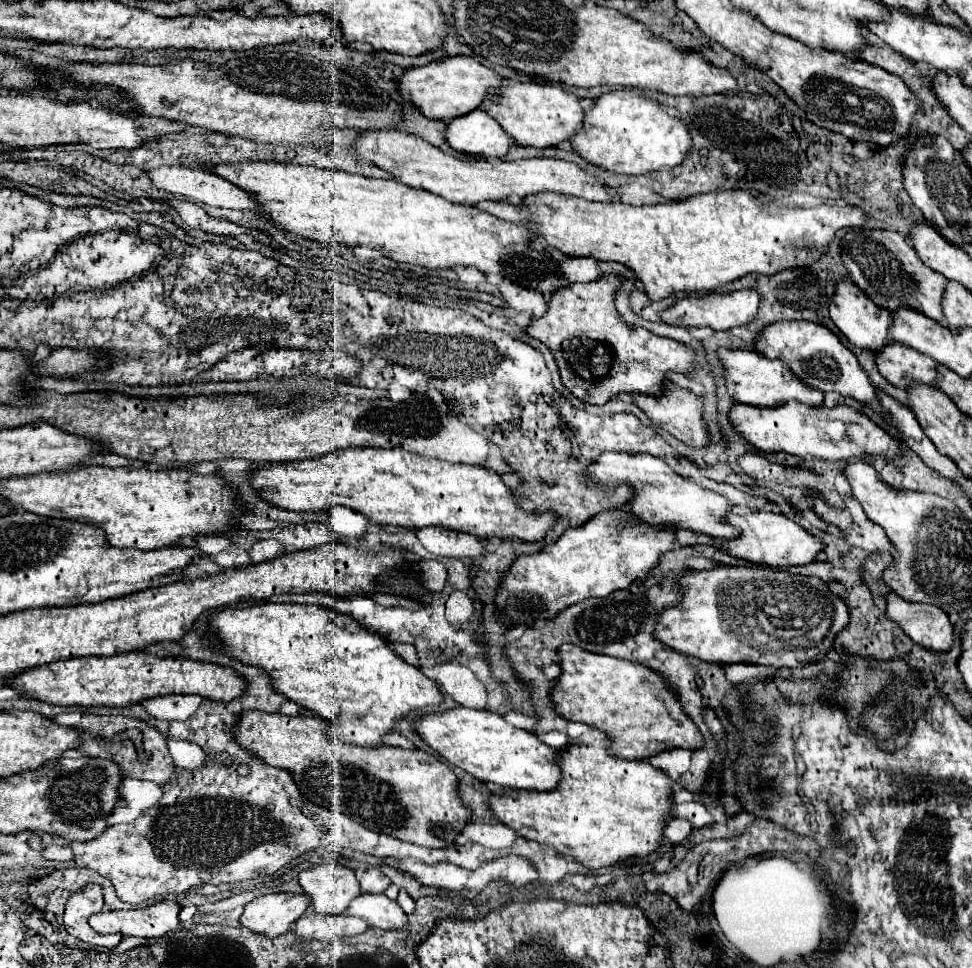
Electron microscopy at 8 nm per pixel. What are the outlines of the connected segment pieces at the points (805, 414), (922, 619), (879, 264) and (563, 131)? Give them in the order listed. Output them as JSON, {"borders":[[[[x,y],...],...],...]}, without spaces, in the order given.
{"borders":[[[[788,402],[788,406],[778,406],[778,408],[756,408],[748,404],[736,404],[730,412],[730,420],[734,428],[758,450],[762,452],[788,452],[800,458],[824,458],[824,460],[850,460],[858,458],[862,454],[882,454],[886,458],[896,458],[900,454],[898,450],[898,440],[890,438],[876,422],[872,422],[866,414],[850,408],[850,406],[804,406],[800,402]]],[[[898,594],[888,596],[886,614],[922,648],[946,652],[954,644],[954,626],[944,610],[928,604],[914,604]]],[[[850,230],[840,242],[842,246],[842,260],[844,266],[852,278],[854,284],[858,284],[864,294],[876,306],[896,312],[900,306],[908,306],[914,310],[920,310],[928,318],[942,322],[942,298],[944,298],[944,286],[948,280],[942,274],[936,274],[928,266],[924,266],[916,254],[916,250],[898,234],[888,230]]],[[[506,80],[496,98],[484,100],[480,108],[486,110],[508,132],[508,136],[514,138],[516,144],[532,148],[550,148],[570,140],[576,132],[580,132],[584,120],[584,110],[576,94],[566,92],[560,86],[540,86],[530,82]]]]}

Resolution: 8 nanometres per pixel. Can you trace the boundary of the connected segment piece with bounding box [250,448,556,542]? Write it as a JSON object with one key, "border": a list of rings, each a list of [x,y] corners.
{"border":[[[344,448],[332,454],[324,454],[320,458],[302,460],[302,462],[286,462],[286,464],[266,464],[260,470],[256,468],[252,478],[252,486],[272,504],[288,510],[306,510],[318,512],[332,506],[348,506],[356,512],[366,514],[376,524],[392,524],[404,528],[426,528],[426,526],[444,526],[458,532],[476,534],[482,538],[518,538],[522,542],[540,542],[546,532],[556,524],[556,516],[552,512],[532,514],[520,510],[516,506],[516,494],[502,480],[502,476],[490,468],[462,462],[448,462],[430,456],[420,456],[416,452],[404,448]]]}

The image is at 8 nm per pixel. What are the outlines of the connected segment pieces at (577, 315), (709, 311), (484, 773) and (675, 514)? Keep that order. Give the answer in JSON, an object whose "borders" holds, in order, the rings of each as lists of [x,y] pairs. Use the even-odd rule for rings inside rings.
{"borders":[[[[610,274],[588,284],[570,284],[552,294],[544,318],[528,326],[528,334],[544,342],[560,368],[564,386],[582,402],[606,404],[618,394],[658,396],[666,390],[668,372],[696,370],[696,352],[676,340],[656,336],[646,328],[628,326],[616,310],[616,294],[624,278]]],[[[752,288],[744,290],[734,290],[728,294],[708,294],[704,298],[682,298],[674,306],[662,312],[662,320],[666,324],[682,326],[682,328],[692,328],[692,326],[708,326],[712,330],[730,330],[736,326],[746,326],[756,318],[760,306],[760,292]]],[[[454,708],[430,716],[422,716],[416,724],[418,734],[426,744],[430,744],[434,750],[438,750],[450,764],[466,770],[474,778],[482,782],[500,784],[504,788],[512,790],[538,790],[538,792],[550,792],[560,784],[560,766],[556,762],[558,750],[550,748],[548,744],[540,742],[534,732],[516,728],[508,724],[500,714],[490,710],[472,710],[472,708]]],[[[604,452],[596,462],[590,466],[590,476],[594,482],[602,484],[618,484],[628,482],[634,486],[634,498],[630,500],[630,510],[640,516],[644,522],[654,526],[668,526],[668,528],[688,528],[692,532],[706,532],[718,540],[734,540],[740,536],[738,530],[732,528],[724,518],[730,514],[730,502],[712,492],[680,478],[662,458],[652,454],[626,454],[626,452]]]]}

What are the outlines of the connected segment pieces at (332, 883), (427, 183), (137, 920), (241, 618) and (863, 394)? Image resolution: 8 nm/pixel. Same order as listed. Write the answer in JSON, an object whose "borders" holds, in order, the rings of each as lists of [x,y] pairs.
{"borders":[[[[324,864],[300,872],[304,894],[310,898],[310,910],[316,914],[344,914],[348,904],[360,894],[354,872],[342,864]]],[[[370,130],[356,138],[356,146],[360,158],[370,160],[382,170],[394,174],[396,180],[402,180],[410,188],[422,188],[432,194],[438,194],[456,204],[478,204],[484,200],[506,202],[508,198],[518,196],[524,200],[530,194],[540,192],[562,192],[580,196],[596,202],[612,202],[612,188],[600,184],[592,174],[580,168],[574,162],[558,160],[558,158],[530,158],[530,160],[514,160],[514,162],[488,162],[488,160],[458,160],[448,156],[440,148],[434,148],[426,140],[406,134],[404,130]]],[[[162,900],[146,908],[100,912],[90,918],[90,926],[100,934],[122,934],[122,936],[142,936],[156,938],[166,932],[178,930],[180,904],[174,900]]],[[[260,604],[250,608],[226,608],[212,616],[212,630],[220,638],[220,646],[232,658],[264,668],[272,676],[272,684],[288,700],[302,704],[318,716],[332,722],[330,734],[340,742],[356,746],[380,748],[384,736],[396,732],[396,722],[412,710],[424,706],[442,706],[444,696],[436,682],[420,672],[420,668],[402,660],[382,634],[370,632],[352,616],[340,614],[316,604]]],[[[794,320],[770,324],[758,336],[756,350],[770,360],[774,358],[782,360],[802,382],[808,382],[808,386],[818,388],[822,392],[832,390],[838,392],[840,396],[850,396],[868,406],[872,412],[884,418],[888,416],[888,412],[884,412],[884,408],[880,406],[876,384],[868,378],[868,374],[864,374],[860,362],[856,362],[856,356],[826,326],[812,322],[794,322]]]]}

